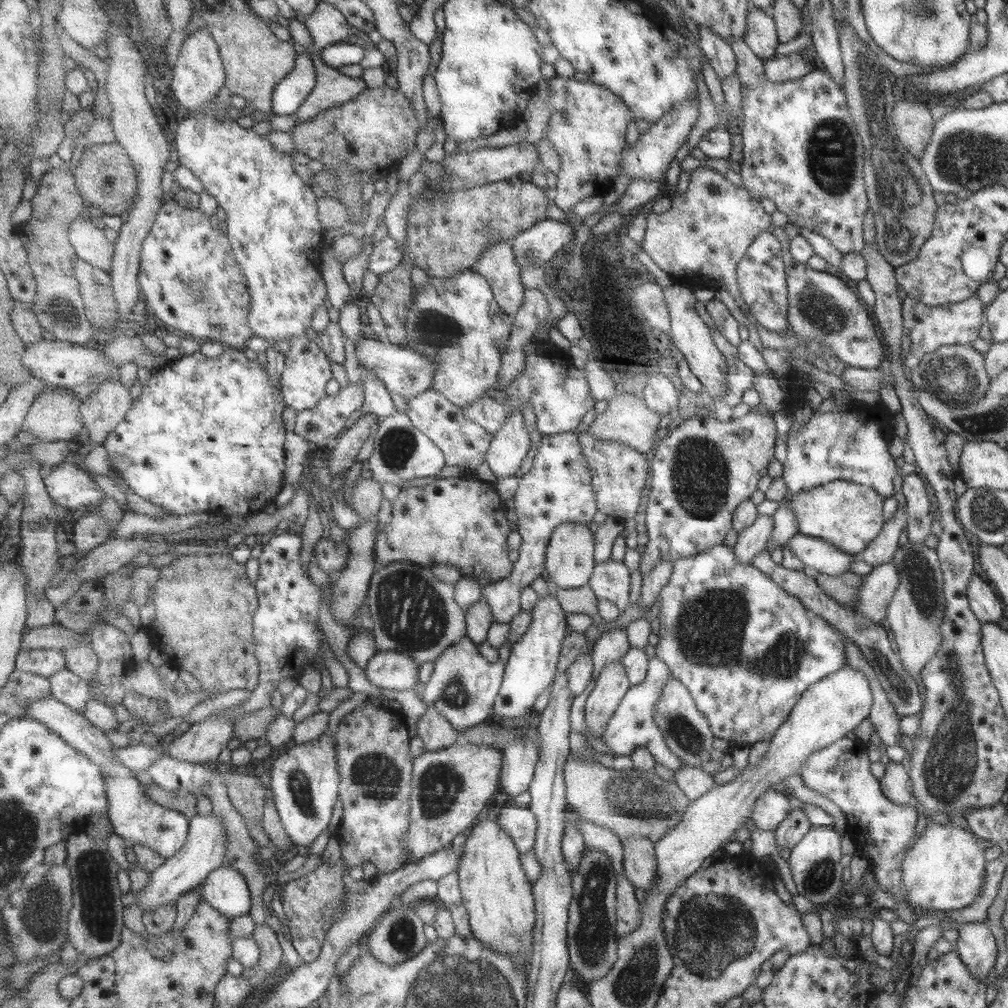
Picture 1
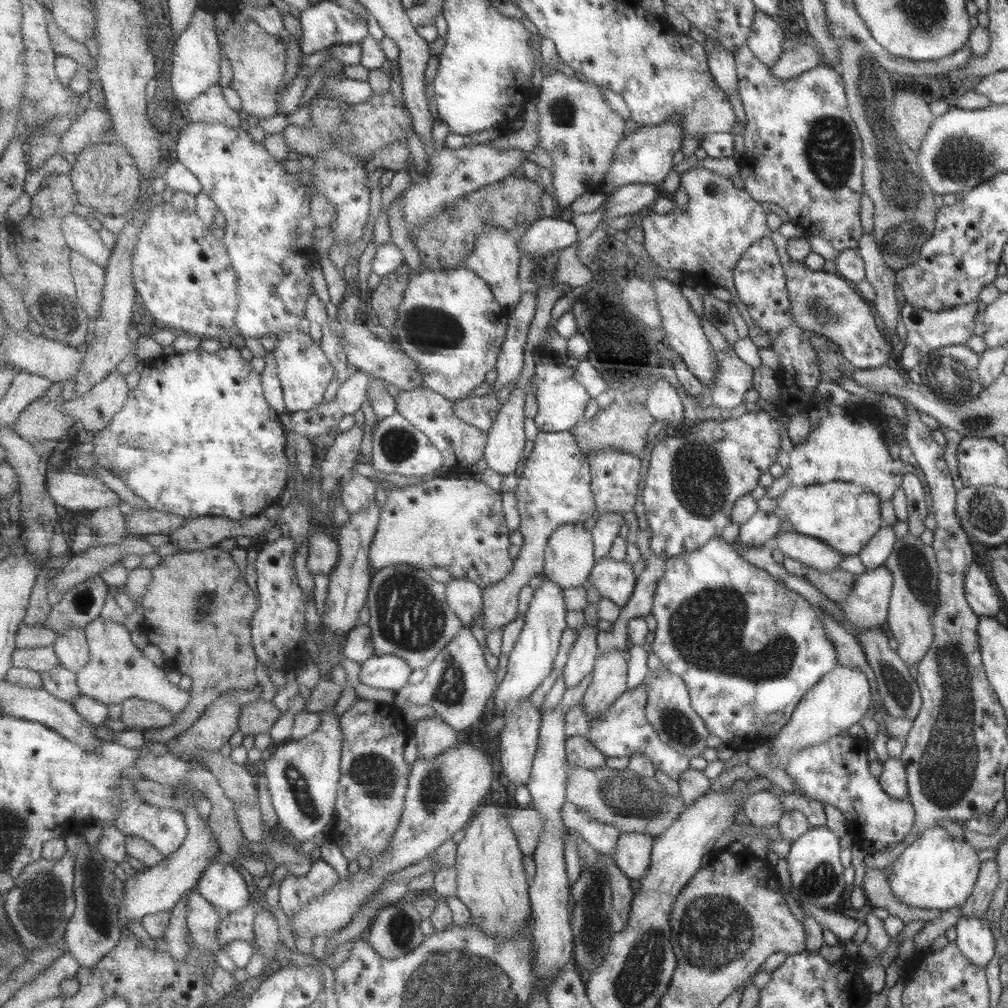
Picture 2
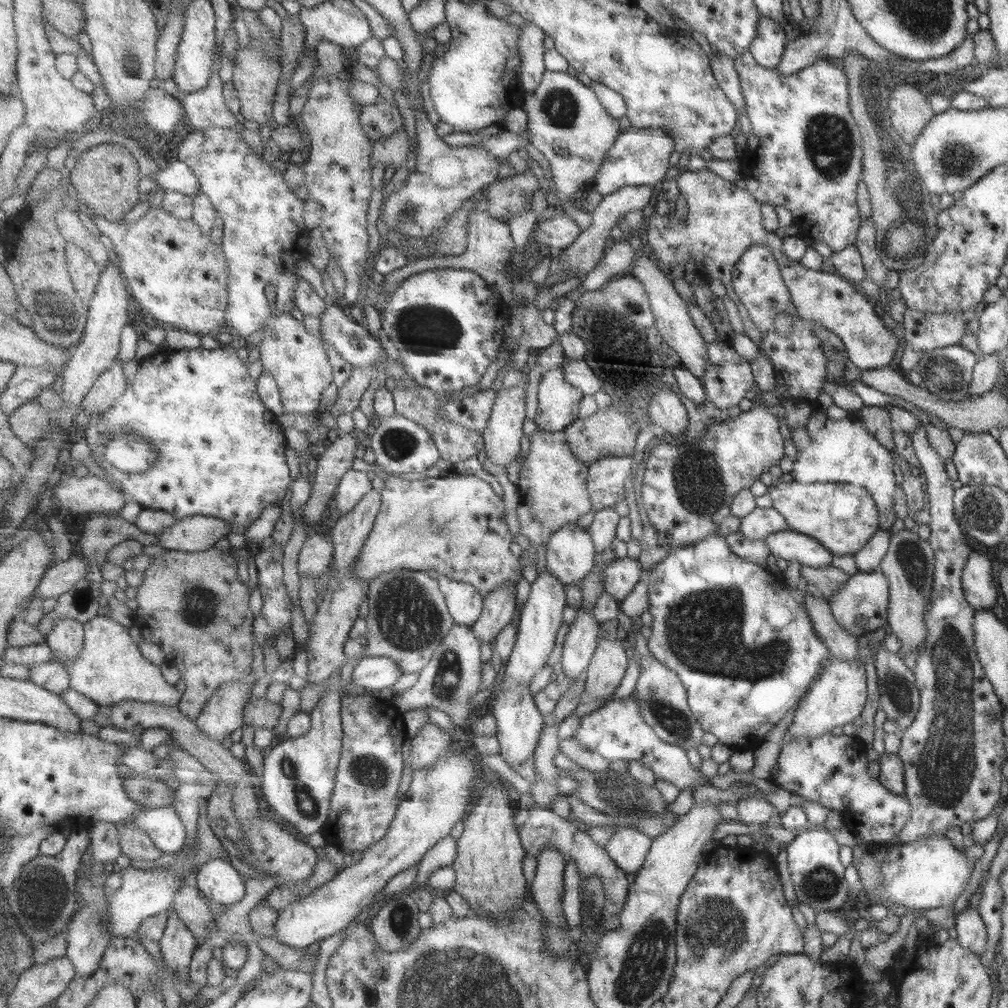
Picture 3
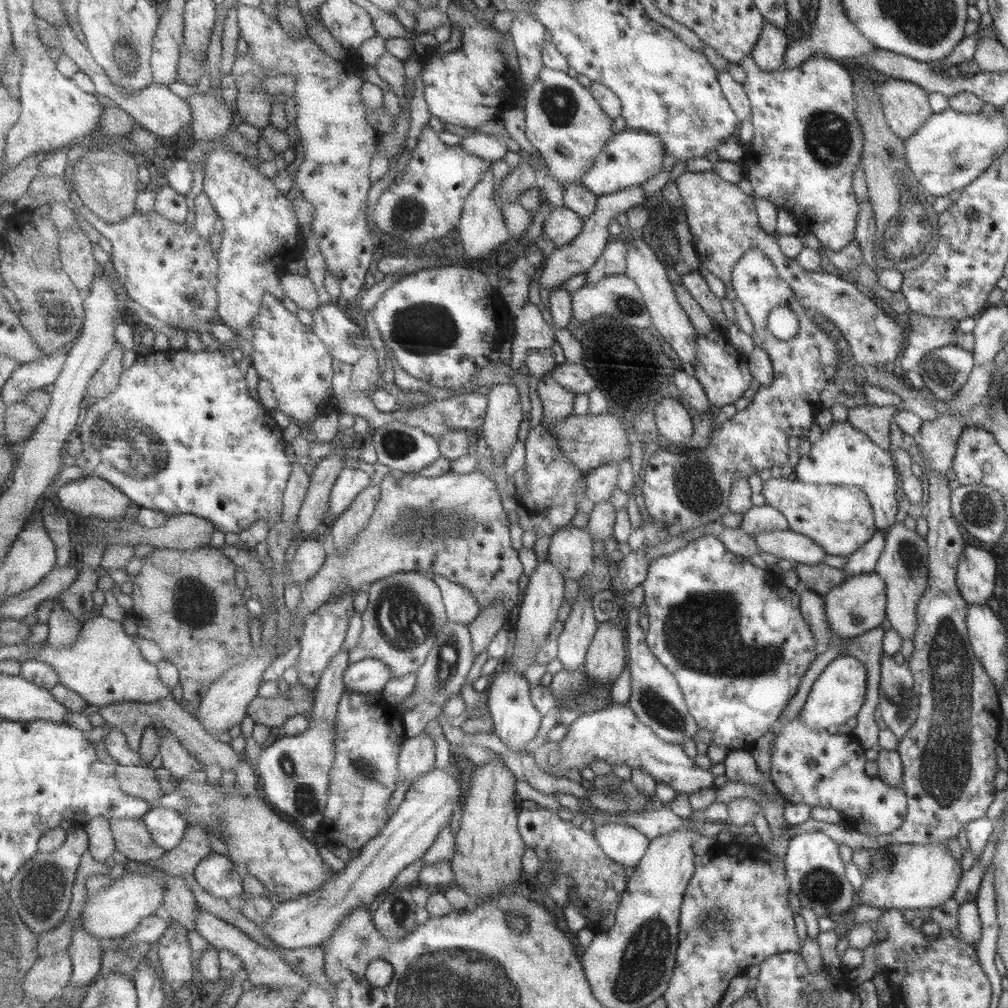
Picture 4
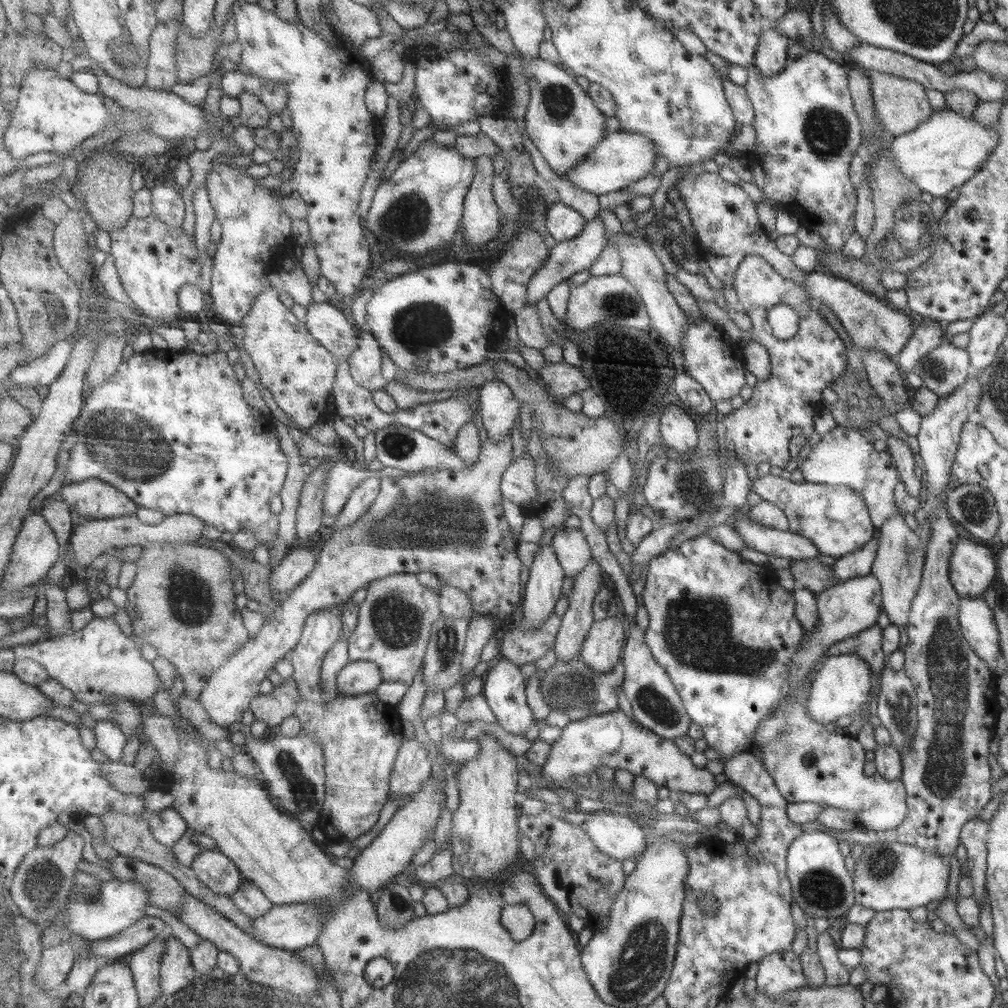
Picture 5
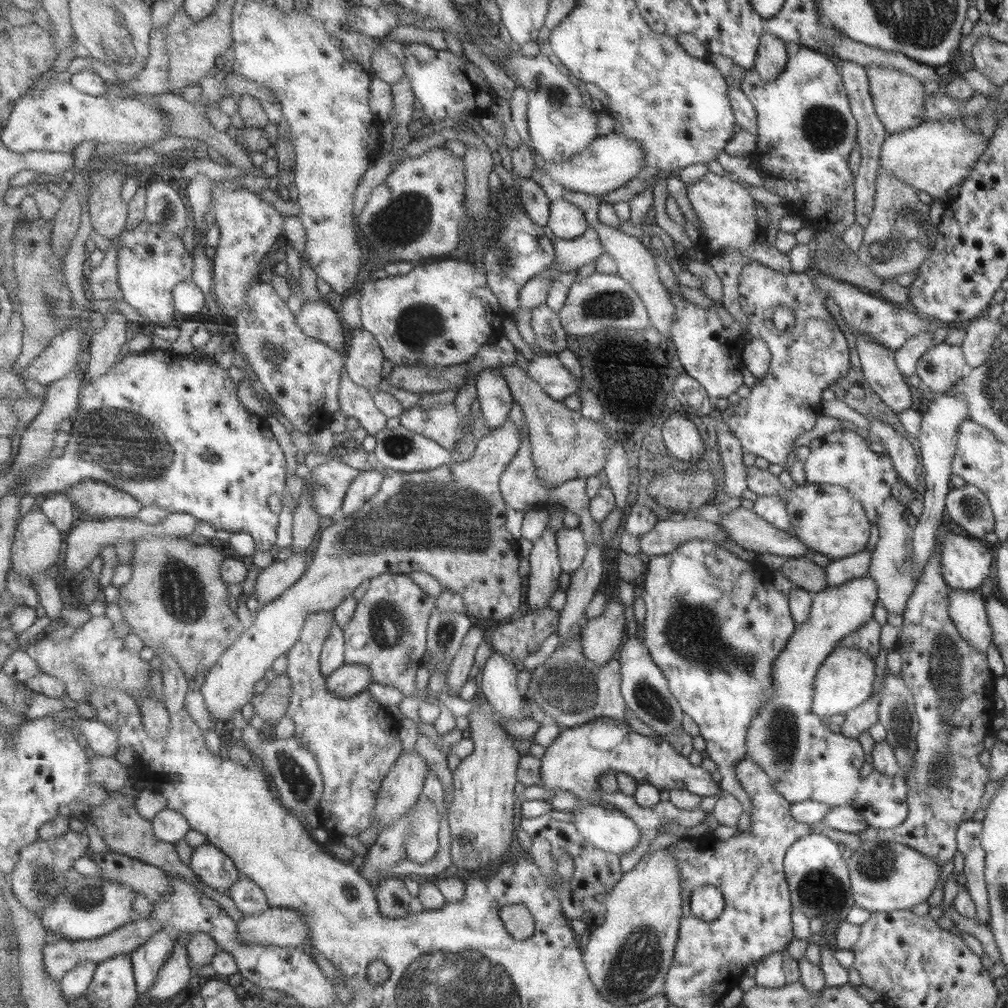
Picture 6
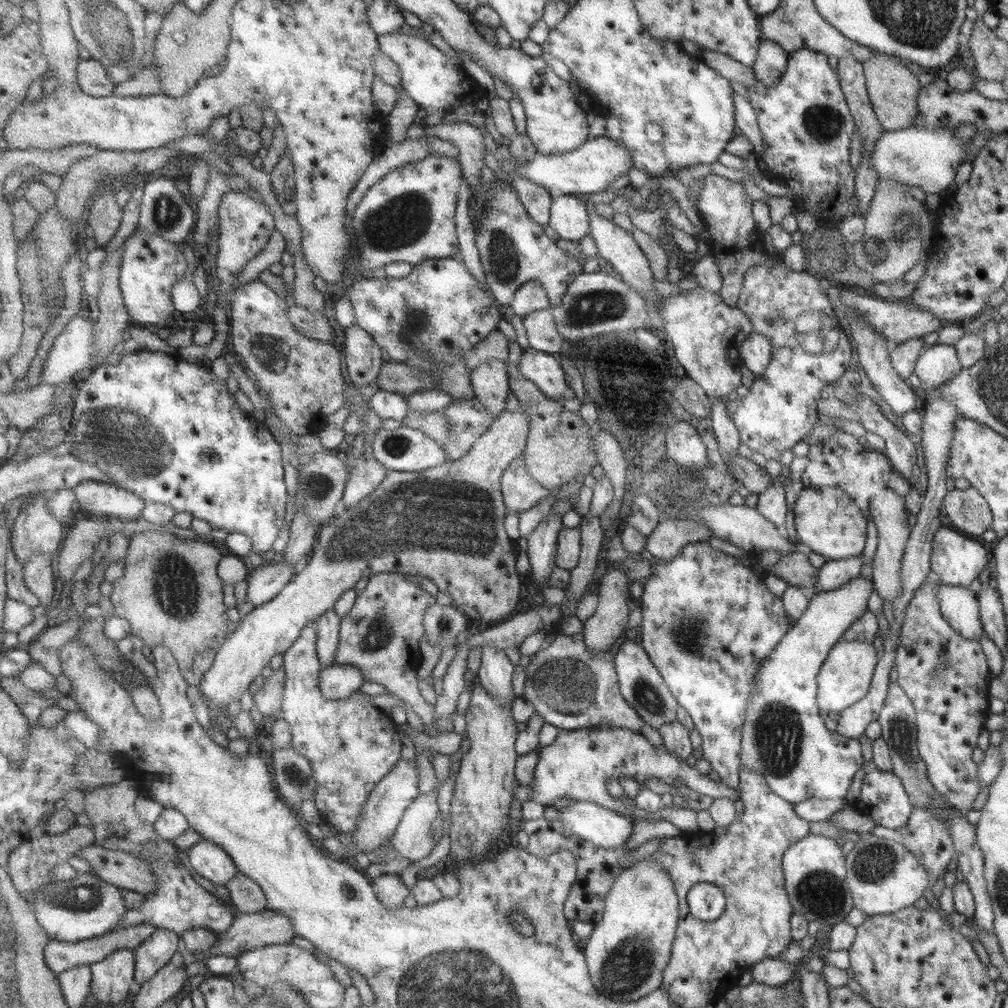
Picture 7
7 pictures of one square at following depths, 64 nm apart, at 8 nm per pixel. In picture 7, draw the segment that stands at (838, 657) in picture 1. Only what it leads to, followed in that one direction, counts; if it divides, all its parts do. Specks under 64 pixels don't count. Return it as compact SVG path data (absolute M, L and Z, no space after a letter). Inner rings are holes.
M697 541L697 542L689 542L688 544L685 544L685 546L681 547L681 550L670 560L665 562L664 560L658 559L657 557L648 557L650 561L650 575L646 578L646 581L642 585L642 587L638 588L638 598L641 602L641 611L642 611L642 619L638 627L638 633L641 635L641 642L640 645L646 650L646 653L650 657L650 661L653 663L653 666L660 672L660 675L662 676L662 679L664 680L664 683L667 685L667 688L669 689L669 692L675 697L676 703L678 706L680 706L683 710L687 711L687 714L692 718L691 722L694 724L694 728L699 733L699 737L701 738L701 745L700 748L702 750L702 757L712 766L712 769L715 770L715 772L718 773L718 776L720 778L720 783L729 791L732 790L739 790L739 798L740 799L740 788L739 788L739 781L738 781L738 770L740 769L740 727L743 724L744 721L744 714L747 708L748 698L750 698L750 692L752 692L752 684L754 684L755 679L754 676L756 676L756 672L758 671L758 668L761 666L762 660L764 658L767 658L767 655L777 648L777 645L779 642L781 642L781 638L785 636L785 633L790 629L790 624L788 621L788 616L785 615L785 612L783 612L783 606L781 606L781 600L779 600L779 597L775 597L775 594L771 594L769 590L767 590L767 587L764 585L764 577L765 574L759 574L753 572L748 566L744 566L740 561L737 561L737 559L733 556L727 555L719 550L714 550L709 546L709 544L705 544L703 541Z

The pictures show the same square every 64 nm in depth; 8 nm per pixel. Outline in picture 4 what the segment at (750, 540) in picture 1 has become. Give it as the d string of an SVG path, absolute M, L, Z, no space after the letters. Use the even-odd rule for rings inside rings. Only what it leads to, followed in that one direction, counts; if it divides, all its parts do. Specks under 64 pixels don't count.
M767 504L752 508L742 515L743 520L738 528L749 536L763 531L788 530L786 518Z

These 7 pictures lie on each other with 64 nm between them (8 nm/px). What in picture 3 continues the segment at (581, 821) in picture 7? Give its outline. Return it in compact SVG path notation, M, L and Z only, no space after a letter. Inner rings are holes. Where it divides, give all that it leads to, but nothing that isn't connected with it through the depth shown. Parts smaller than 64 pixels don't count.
M633 826L618 827L609 840L604 839L600 832L598 841L623 872L632 872L633 875L645 864L652 844L650 835L643 834Z

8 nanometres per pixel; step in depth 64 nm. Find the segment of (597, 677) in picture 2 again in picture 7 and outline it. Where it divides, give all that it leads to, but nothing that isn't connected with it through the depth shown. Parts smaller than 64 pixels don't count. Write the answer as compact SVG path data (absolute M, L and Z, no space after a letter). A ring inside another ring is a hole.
M618 563L616 567L609 567L597 584L597 609L584 624L584 638L587 646L594 654L598 652L611 651L611 648L617 644L615 640L623 634L625 626L627 626L627 598L625 598L625 590L632 582L625 576L625 573L620 570Z

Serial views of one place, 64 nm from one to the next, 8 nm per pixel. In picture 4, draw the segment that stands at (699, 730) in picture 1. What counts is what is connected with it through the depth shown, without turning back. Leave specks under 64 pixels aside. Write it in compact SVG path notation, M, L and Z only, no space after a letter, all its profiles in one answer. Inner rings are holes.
M626 608L625 612L628 616L627 667L631 671L629 706L634 710L637 718L651 727L657 738L663 742L681 745L687 741L694 741L695 733L699 728L689 714L675 677L655 658L654 654L651 654L645 642L645 634L637 625L640 616L638 609Z

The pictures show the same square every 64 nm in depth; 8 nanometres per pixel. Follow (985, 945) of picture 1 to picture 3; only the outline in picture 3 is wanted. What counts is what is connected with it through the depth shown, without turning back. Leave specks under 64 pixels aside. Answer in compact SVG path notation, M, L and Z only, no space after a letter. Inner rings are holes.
M967 906L961 914L956 913L955 917L954 927L959 945L971 951L975 957L981 957L987 945L987 931L978 910Z

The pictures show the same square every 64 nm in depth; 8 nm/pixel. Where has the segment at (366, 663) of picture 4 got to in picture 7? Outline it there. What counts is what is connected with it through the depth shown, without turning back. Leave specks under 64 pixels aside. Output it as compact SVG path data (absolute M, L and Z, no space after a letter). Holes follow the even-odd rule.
M337 663L322 669L320 687L322 693L331 700L347 699L362 690L366 681L364 672L353 665Z

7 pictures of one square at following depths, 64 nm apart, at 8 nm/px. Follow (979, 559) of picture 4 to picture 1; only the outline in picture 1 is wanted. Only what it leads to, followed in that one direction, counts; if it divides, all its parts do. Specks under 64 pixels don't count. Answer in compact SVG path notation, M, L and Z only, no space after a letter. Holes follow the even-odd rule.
M975 573L969 579L966 596L969 609L979 622L996 623L1003 616L1003 604L989 584Z

